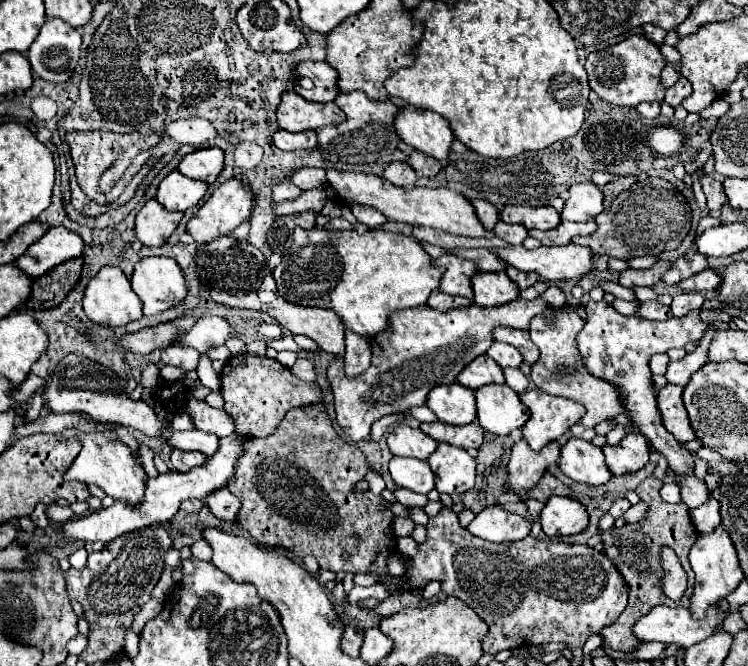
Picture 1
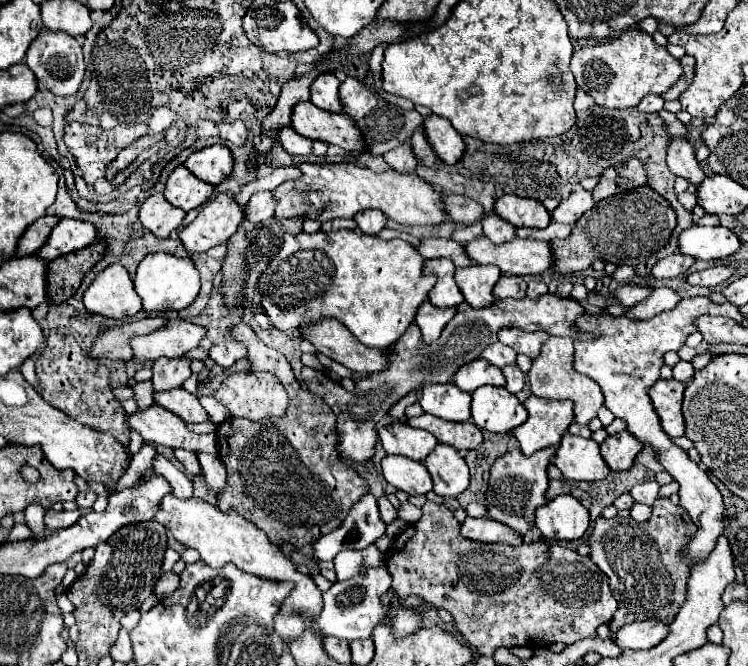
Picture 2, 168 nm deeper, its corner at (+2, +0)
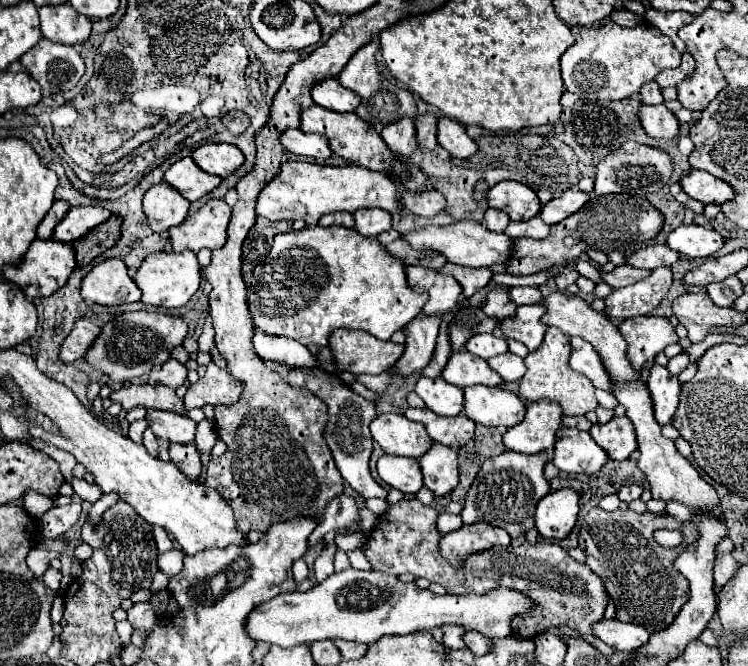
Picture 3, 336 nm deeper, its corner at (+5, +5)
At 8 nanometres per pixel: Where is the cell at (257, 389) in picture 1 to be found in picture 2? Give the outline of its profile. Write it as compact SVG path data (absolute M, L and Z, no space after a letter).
M244 372L244 374L232 374L228 380L220 384L218 390L212 392L212 396L224 404L232 416L248 418L248 420L262 420L266 416L282 416L288 406L288 394L282 388L280 380L276 376L270 376L268 372Z

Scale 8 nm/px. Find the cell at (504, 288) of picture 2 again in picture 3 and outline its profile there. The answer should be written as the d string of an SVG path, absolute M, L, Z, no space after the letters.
M497 287L497 289L491 289L487 293L487 301L483 305L483 311L491 317L497 317L499 321L503 321L505 317L513 317L515 315L515 309L517 305L511 303L511 297L509 297L509 291Z

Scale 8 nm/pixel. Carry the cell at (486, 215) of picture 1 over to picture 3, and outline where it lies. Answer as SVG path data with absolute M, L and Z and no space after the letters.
M437 189L419 193L419 195L405 191L405 195L403 195L403 211L413 213L413 215L421 215L421 217L437 215L439 211L445 209L445 203L447 203L445 197Z

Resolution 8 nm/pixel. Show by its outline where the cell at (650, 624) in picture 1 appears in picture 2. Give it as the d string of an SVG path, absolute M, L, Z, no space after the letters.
M644 620L626 624L616 632L616 646L620 648L632 648L632 650L646 650L654 648L660 640L666 638L668 624L662 624L658 620Z

